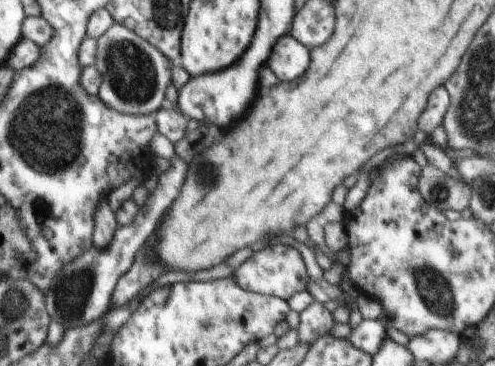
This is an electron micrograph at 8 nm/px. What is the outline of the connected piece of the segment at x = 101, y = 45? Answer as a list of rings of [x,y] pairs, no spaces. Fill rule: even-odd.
[[[111,21],[108,30],[96,39],[96,70],[100,72],[101,84],[98,88],[98,96],[103,104],[108,108],[115,109],[126,115],[150,115],[155,114],[160,108],[160,104],[164,102],[164,92],[168,88],[168,84],[172,82],[172,62],[159,49],[150,44],[138,34],[128,29],[126,25],[117,24]]]

